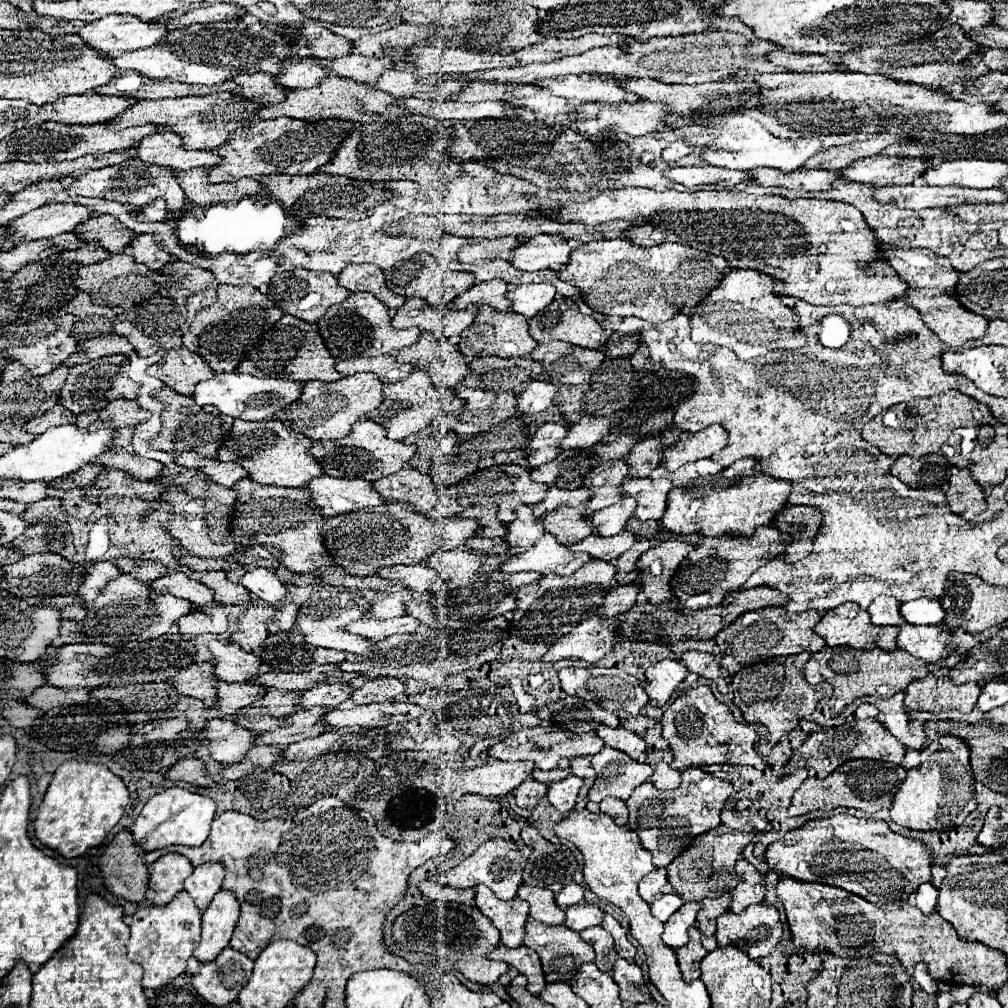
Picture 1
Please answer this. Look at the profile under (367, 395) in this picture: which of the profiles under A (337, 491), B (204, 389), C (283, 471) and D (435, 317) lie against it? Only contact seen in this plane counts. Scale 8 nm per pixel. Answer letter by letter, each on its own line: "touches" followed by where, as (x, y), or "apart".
A: apart
B: touches (290, 402)
C: touches (293, 430)
D: apart

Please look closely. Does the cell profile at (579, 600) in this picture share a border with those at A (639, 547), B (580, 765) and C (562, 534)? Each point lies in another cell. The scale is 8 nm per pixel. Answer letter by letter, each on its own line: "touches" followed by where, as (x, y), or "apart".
A: touches (618, 579)
B: apart
C: apart

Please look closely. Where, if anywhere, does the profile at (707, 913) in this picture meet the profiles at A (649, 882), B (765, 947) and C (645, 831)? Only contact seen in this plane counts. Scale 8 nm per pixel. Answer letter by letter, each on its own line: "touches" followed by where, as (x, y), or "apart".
A: apart
B: touches (716, 921)
C: apart

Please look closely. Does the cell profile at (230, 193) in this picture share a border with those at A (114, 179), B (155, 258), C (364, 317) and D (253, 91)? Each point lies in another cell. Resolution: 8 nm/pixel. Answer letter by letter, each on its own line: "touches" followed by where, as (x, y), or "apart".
A: touches (181, 188)
B: apart
C: apart
D: apart

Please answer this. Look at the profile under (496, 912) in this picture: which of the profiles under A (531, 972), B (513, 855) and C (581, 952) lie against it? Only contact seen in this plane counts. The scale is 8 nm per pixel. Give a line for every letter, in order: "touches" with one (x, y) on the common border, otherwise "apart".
A: touches (509, 947)
B: touches (494, 892)
C: touches (523, 931)

